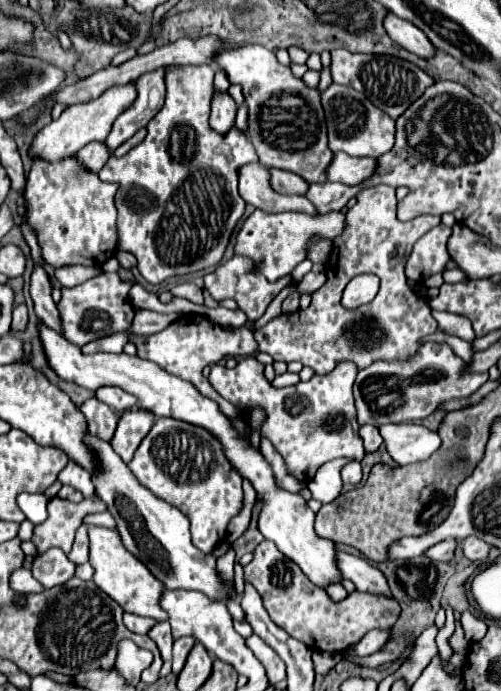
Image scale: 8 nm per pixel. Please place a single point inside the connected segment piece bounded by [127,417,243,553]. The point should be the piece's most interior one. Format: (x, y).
(183, 465)

